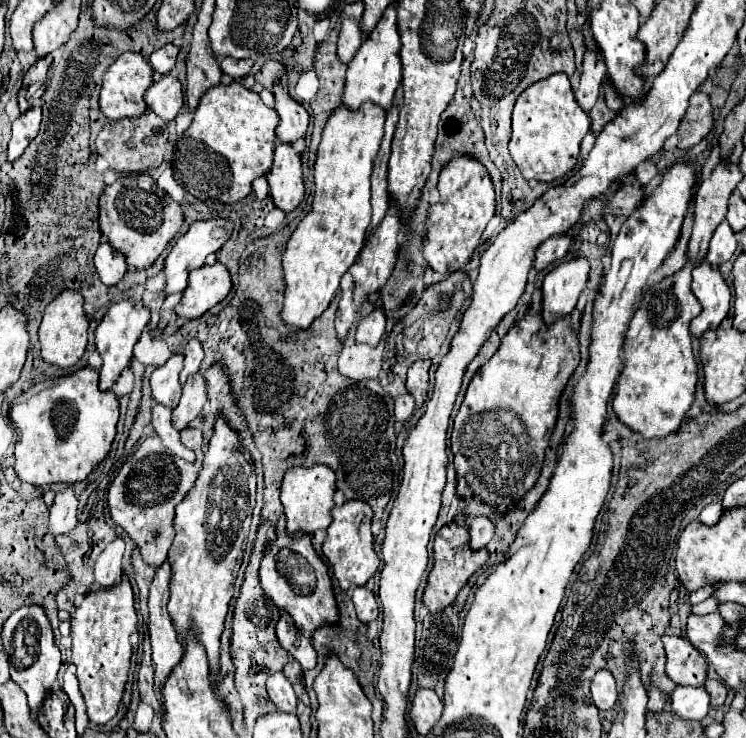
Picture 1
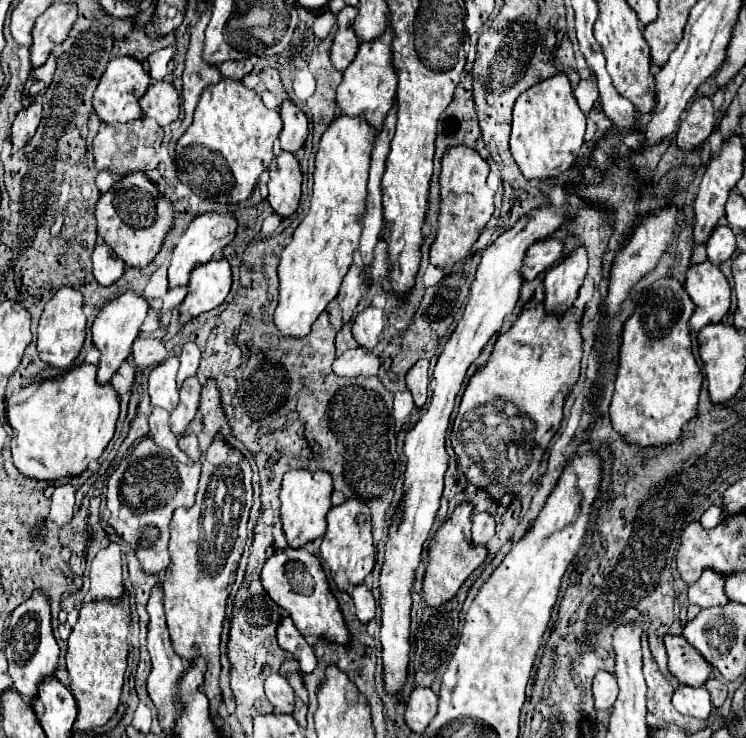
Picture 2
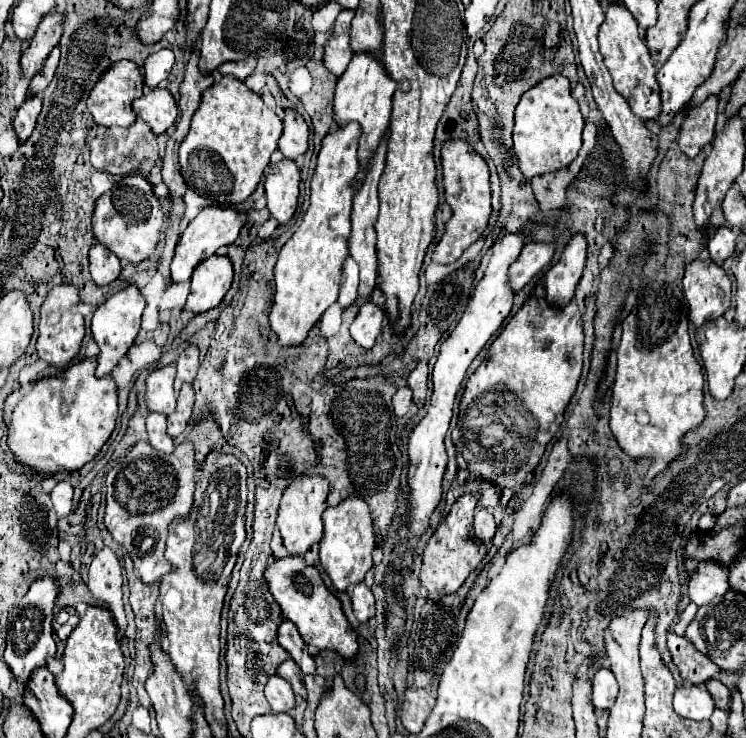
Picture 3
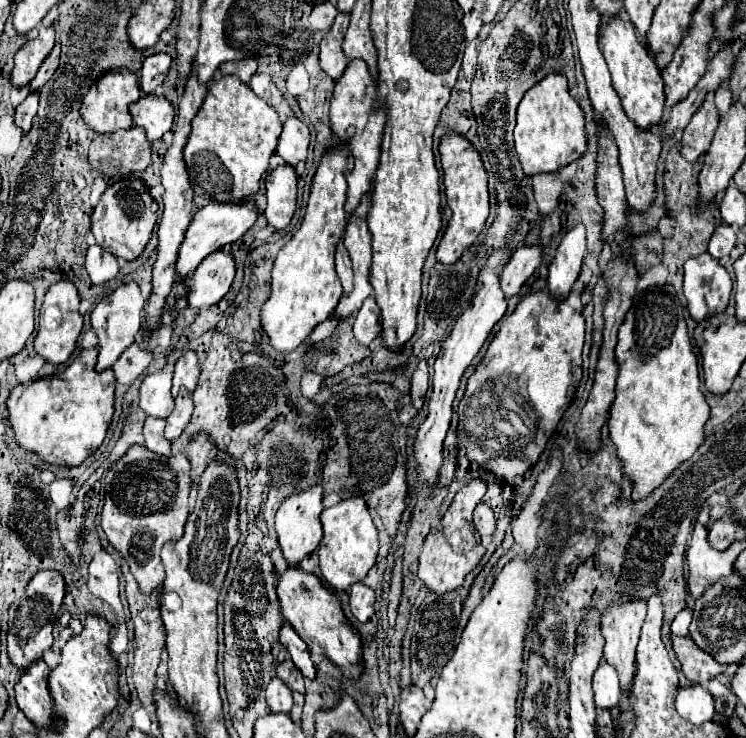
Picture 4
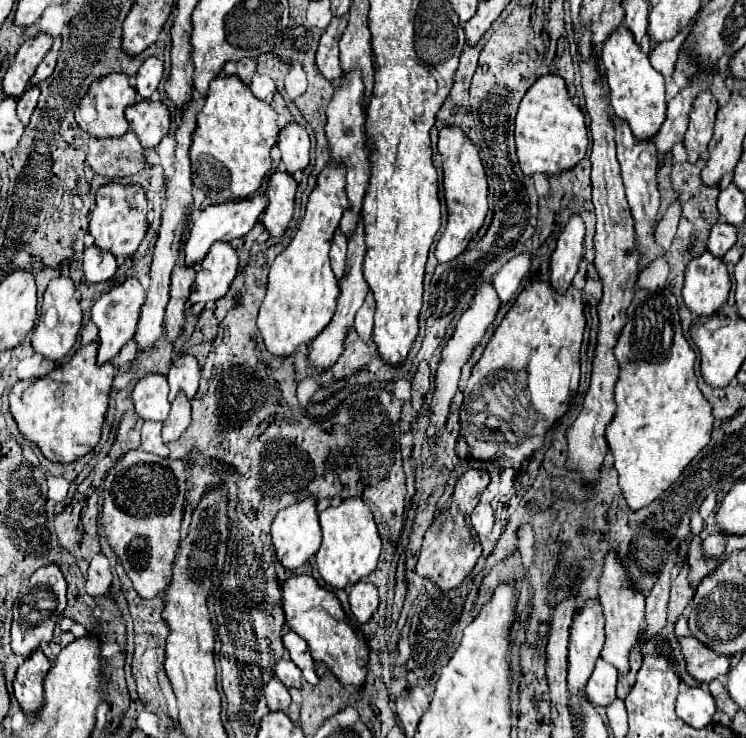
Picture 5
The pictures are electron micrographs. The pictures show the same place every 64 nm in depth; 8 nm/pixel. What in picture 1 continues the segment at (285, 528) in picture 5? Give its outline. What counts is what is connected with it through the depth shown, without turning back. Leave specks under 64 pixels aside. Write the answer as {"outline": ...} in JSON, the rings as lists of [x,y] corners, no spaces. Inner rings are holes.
{"outline":[[[292,466],[286,470],[284,474],[284,482],[282,482],[282,506],[288,518],[286,530],[292,532],[304,532],[304,534],[314,534],[318,528],[328,528],[332,522],[332,514],[330,510],[334,508],[334,496],[336,492],[336,474],[332,468],[328,466]]]}

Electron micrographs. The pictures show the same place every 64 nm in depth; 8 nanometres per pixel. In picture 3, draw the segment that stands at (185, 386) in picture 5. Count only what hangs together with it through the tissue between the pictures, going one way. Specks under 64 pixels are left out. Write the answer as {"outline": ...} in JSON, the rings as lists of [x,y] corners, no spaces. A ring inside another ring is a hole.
{"outline":[[[194,344],[186,346],[186,350],[178,356],[178,374],[176,374],[176,384],[174,384],[176,390],[184,382],[194,382],[196,372],[198,372],[198,366],[200,366],[198,356],[200,356],[200,352],[198,352],[198,348]]]}

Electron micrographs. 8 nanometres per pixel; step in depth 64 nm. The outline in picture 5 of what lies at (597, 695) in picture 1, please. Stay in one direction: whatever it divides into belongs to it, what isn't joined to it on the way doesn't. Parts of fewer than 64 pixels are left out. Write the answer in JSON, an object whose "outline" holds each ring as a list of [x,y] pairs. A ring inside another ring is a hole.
{"outline":[[[600,658],[586,686],[588,700],[594,706],[610,706],[616,700],[616,682],[618,670]]]}

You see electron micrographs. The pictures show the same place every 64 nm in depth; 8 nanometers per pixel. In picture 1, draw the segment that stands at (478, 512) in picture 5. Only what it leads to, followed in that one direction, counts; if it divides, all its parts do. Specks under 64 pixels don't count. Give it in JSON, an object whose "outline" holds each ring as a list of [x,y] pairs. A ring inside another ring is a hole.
{"outline":[[[480,516],[470,522],[470,548],[472,550],[484,548],[492,540],[492,536],[494,536],[494,524],[490,522],[490,518]]]}

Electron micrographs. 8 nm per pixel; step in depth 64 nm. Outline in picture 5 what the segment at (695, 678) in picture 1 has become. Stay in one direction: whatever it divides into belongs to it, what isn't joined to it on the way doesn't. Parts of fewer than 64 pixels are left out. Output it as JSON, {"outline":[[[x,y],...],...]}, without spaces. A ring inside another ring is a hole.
{"outline":[[[694,636],[678,638],[678,642],[680,642],[680,652],[686,660],[686,670],[698,682],[708,684],[714,678],[728,674],[728,670],[730,670],[730,658],[728,656],[718,656],[716,652],[706,648],[702,642],[694,640]]]}

